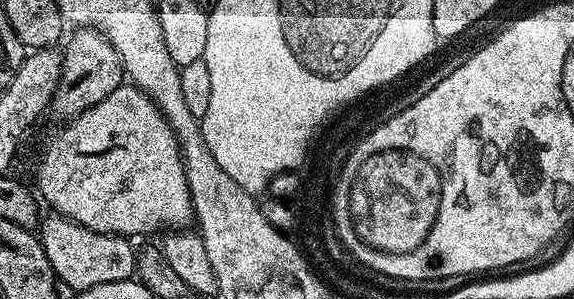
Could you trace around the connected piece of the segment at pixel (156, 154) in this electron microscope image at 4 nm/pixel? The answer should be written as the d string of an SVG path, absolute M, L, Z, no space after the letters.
M131 83L119 85L114 91L110 91L110 95L106 95L106 99L102 99L102 103L82 111L82 115L71 118L65 125L68 126L65 129L58 130L49 139L48 146L45 147L44 154L41 155L40 162L36 165L36 185L34 184L34 189L42 198L43 204L47 208L48 205L52 208L49 210L55 211L61 217L69 217L71 221L86 227L90 231L113 233L116 237L129 239L137 239L136 237L142 236L143 233L156 233L159 229L180 231L193 224L192 196L184 170L184 156L180 153L180 144L176 138L176 132L170 127L170 123L164 118L160 108L152 102L152 98L147 93L143 93L136 85Z

